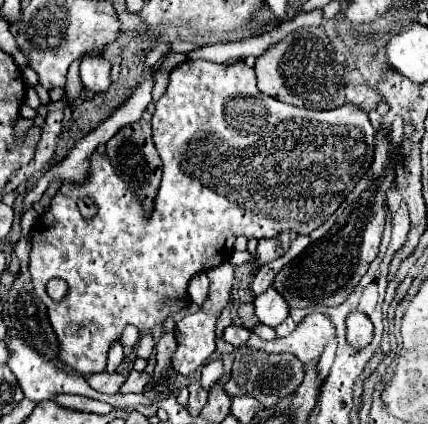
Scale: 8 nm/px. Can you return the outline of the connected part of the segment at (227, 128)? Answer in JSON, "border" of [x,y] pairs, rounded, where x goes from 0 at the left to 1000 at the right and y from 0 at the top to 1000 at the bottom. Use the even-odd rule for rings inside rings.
{"border":[[[430,144],[425,153],[416,153],[402,172],[397,172],[397,196],[388,219],[379,224],[379,233],[364,243],[364,267],[355,271],[355,333],[369,351],[369,366],[383,384],[379,394],[379,432],[374,446],[360,465],[360,483],[355,498],[341,502],[332,474],[322,474],[322,465],[313,465],[313,450],[271,413],[257,375],[248,366],[234,361],[215,361],[210,370],[210,399],[206,399],[206,422],[196,432],[145,432],[145,441],[136,446],[136,455],[126,460],[126,469],[117,474],[117,488],[84,517],[75,550],[70,550],[70,568],[75,568],[75,592],[70,592],[70,649],[79,663],[79,682],[84,696],[93,700],[93,710],[112,724],[112,752],[117,767],[136,795],[136,847],[182,875],[192,889],[206,889],[215,880],[243,875],[248,866],[248,837],[252,823],[266,804],[280,800],[285,781],[294,767],[313,767],[322,771],[322,781],[341,785],[355,771],[383,762],[388,748],[416,738],[430,729],[430,710],[439,710],[439,663],[472,644],[486,639],[495,630],[509,630],[514,620],[533,616],[542,606],[542,583],[551,559],[575,554],[575,559],[598,559],[598,564],[617,564],[617,559],[645,559],[659,545],[687,545],[701,554],[720,554],[734,540],[743,540],[808,469],[808,460],[818,455],[818,446],[827,446],[827,436],[855,413],[864,384],[869,384],[869,366],[874,366],[874,323],[879,323],[879,304],[869,300],[860,271],[827,252],[827,248],[799,248],[785,257],[766,257],[766,262],[724,262],[724,257],[706,257],[706,252],[687,252],[687,248],[668,248],[659,238],[645,238],[640,229],[626,229],[617,219],[603,215],[598,205],[598,177],[593,163],[579,158],[570,144],[556,144],[547,153],[505,153],[491,144]],[[187,465],[215,465],[220,479],[229,483],[229,507],[220,517],[196,517],[182,498],[182,469]],[[117,658],[150,658],[159,667],[159,691],[150,696],[145,710],[121,710],[107,691],[107,667]]]}

